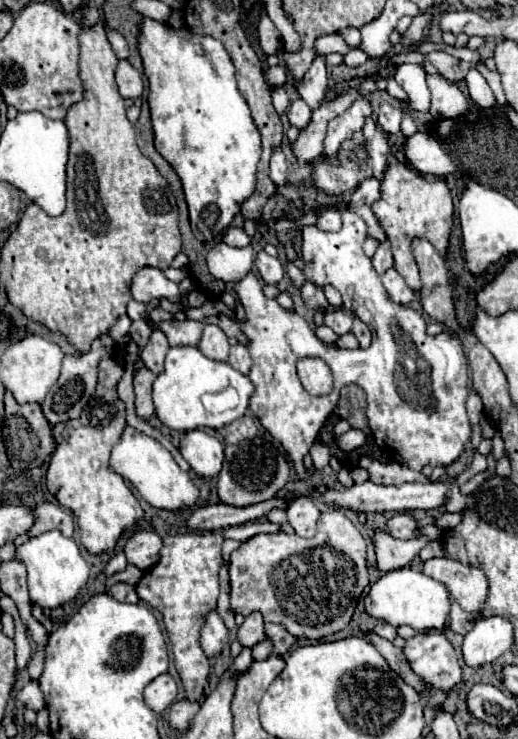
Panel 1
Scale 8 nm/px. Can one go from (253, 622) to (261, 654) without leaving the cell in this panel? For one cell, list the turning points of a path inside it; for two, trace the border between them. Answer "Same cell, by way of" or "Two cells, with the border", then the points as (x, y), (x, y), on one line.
Two cells, with the border (251, 649), (253, 648), (253, 646), (255, 646), (255, 644), (258, 644), (259, 642), (266, 640), (266, 638)

